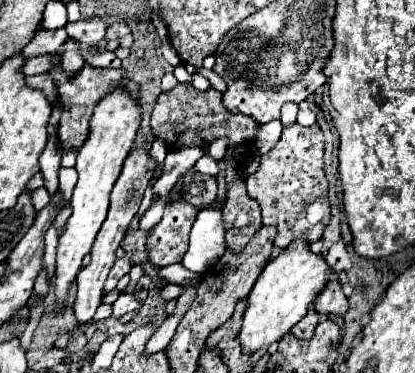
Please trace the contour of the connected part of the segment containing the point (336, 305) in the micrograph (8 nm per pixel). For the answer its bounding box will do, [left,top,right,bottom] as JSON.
[314,280,348,316]

